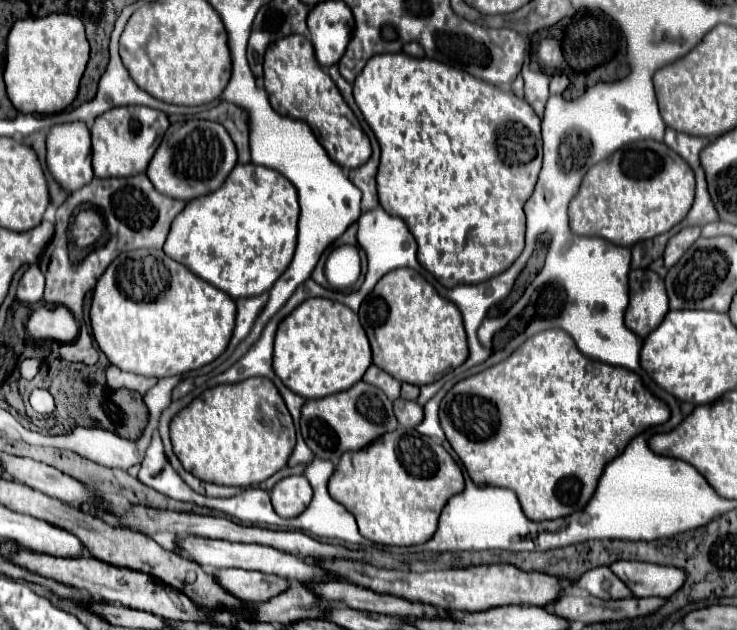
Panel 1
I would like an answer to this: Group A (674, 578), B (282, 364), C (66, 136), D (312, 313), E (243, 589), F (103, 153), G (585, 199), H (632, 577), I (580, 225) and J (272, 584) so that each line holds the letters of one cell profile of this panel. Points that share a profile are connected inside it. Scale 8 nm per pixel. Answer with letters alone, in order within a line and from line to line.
A H
B D
C
E J
F
G I

